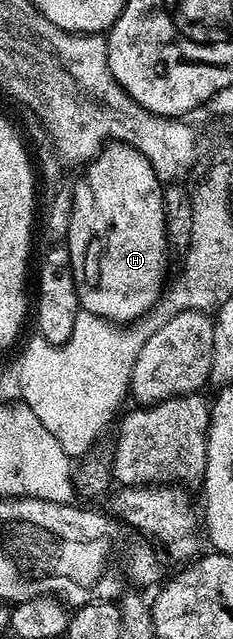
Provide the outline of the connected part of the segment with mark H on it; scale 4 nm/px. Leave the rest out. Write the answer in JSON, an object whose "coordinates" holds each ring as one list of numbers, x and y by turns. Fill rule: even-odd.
{"coordinates":[[111,142,85,164,86,176,72,187,74,208,64,246,70,251,70,264,82,311,98,315,115,325,133,323,146,314,167,282,164,183,146,157,127,143]]}

